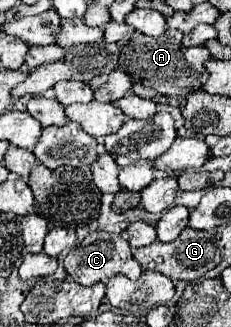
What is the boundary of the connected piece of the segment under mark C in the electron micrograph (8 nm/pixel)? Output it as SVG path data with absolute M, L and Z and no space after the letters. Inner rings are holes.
M96 231L96 233L90 233L86 235L64 259L64 267L68 271L68 275L84 285L84 287L90 287L94 283L106 283L112 275L126 275L128 279L138 279L140 273L142 273L142 267L138 265L138 261L134 261L132 257L132 249L128 245L126 239L122 239L120 235L116 233L104 233L104 231Z

